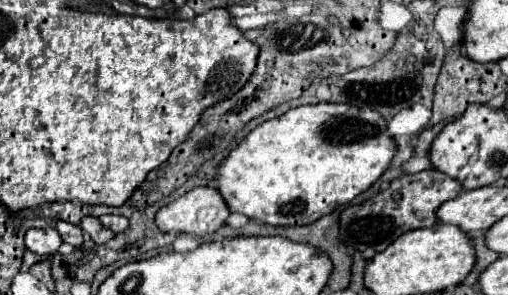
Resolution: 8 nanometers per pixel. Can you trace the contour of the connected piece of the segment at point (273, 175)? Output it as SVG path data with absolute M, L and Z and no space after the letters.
M317 103L317 105L303 105L303 107L295 107L295 109L289 109L285 115L277 117L277 119L271 119L271 121L265 121L261 123L257 129L253 129L247 139L243 139L239 143L239 147L235 151L229 153L229 157L221 163L219 167L219 193L225 197L229 209L233 213L243 213L255 221L265 221L267 225L283 225L283 227L291 227L291 225L309 225L309 223L315 223L317 219L321 219L323 215L329 215L333 213L335 209L339 209L341 205L347 205L351 203L357 195L361 195L363 191L367 191L391 165L393 157L397 153L397 145L393 141L393 137L389 135L389 129L387 129L387 121L383 119L383 115L379 115L377 111L373 109L367 109L367 107L351 107L351 105L335 105L335 103Z

